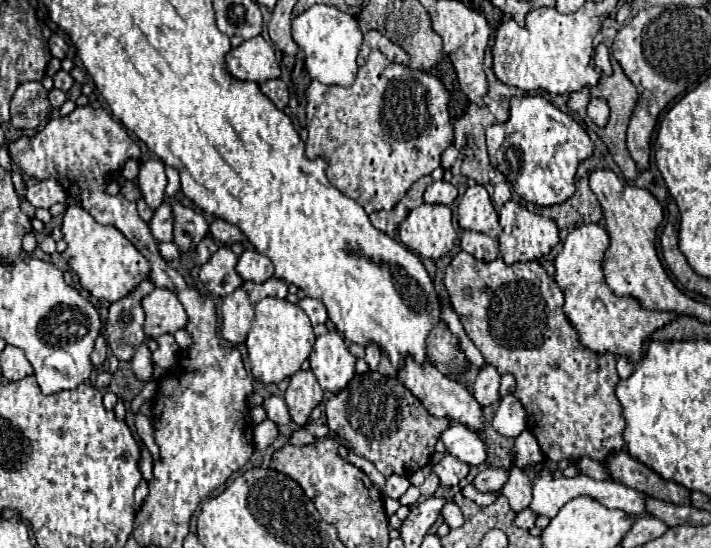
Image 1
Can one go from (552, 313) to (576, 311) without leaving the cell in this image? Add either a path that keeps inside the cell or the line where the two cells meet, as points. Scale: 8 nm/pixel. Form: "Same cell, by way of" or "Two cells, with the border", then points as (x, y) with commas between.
Two cells, with the border (554, 277), (558, 288), (564, 293), (564, 314), (566, 314), (570, 324), (578, 333), (580, 344), (584, 348), (596, 352), (596, 354), (611, 354)

